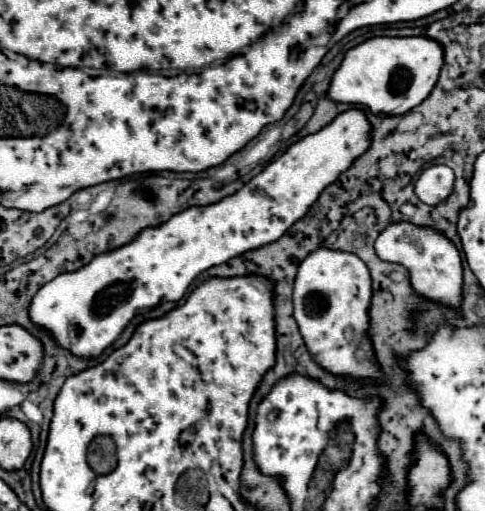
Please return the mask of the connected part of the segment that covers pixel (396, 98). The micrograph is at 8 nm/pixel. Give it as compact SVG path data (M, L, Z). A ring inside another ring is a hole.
M426 36L370 38L346 52L342 64L332 74L332 82L326 96L332 102L360 104L372 114L400 116L428 98L430 90L438 82L442 58L442 46L438 46L438 42Z

